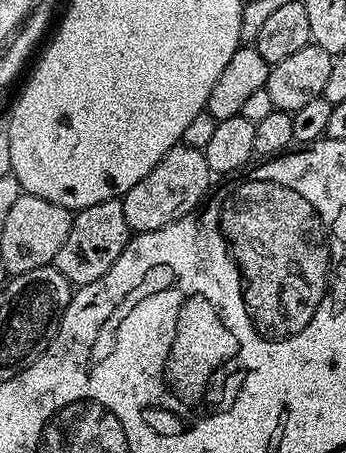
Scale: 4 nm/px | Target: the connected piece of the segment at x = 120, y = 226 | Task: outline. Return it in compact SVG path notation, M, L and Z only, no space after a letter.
M123 199L98 202L98 206L86 206L73 215L70 234L62 250L58 250L54 266L68 279L69 284L89 284L102 278L102 274L106 274L106 270L118 262L118 254L122 254L129 239L130 229L126 222Z

